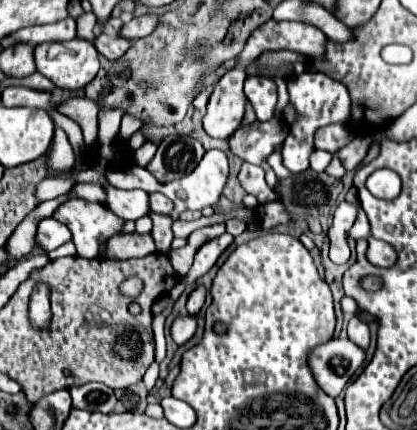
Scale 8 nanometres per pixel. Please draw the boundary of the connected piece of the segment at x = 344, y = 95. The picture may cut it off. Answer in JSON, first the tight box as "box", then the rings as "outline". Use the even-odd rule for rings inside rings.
{"box":[283,72,349,173],"outline":[[[304,72],[301,75],[294,75],[288,78],[287,88],[289,101],[293,103],[299,119],[291,125],[291,133],[283,143],[283,165],[292,173],[302,173],[309,167],[309,155],[313,153],[313,135],[319,127],[331,125],[331,123],[347,123],[349,119],[349,93],[347,89],[335,81],[329,79],[324,73]]]}

